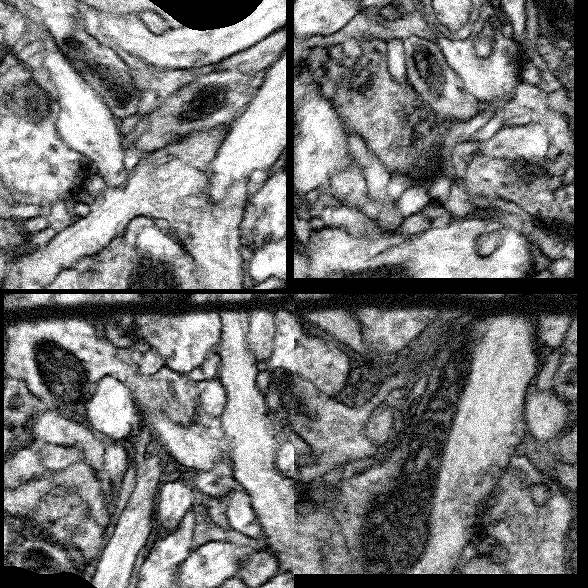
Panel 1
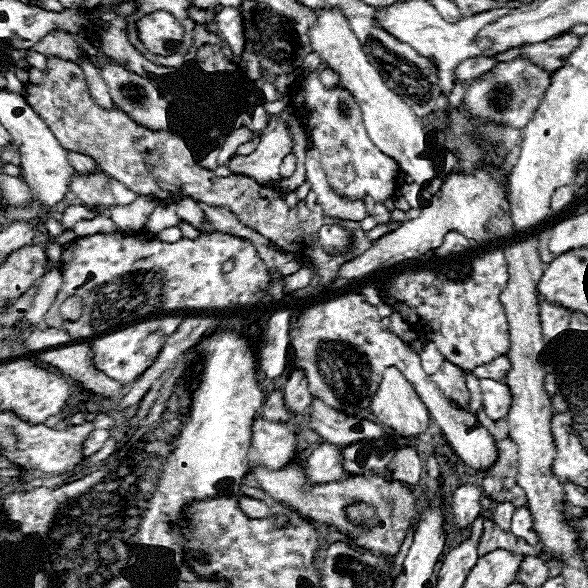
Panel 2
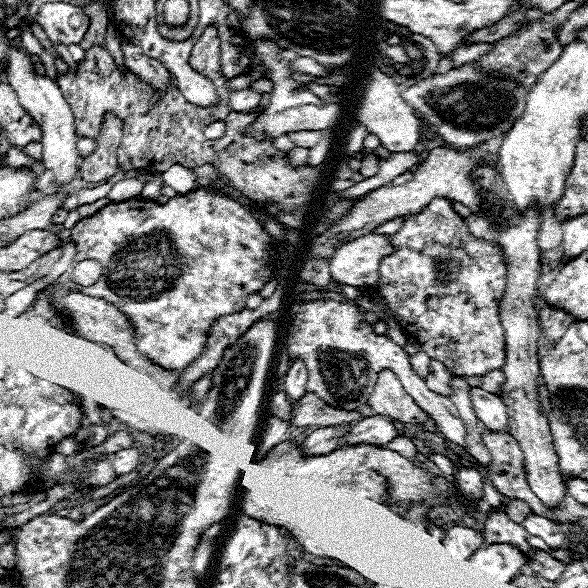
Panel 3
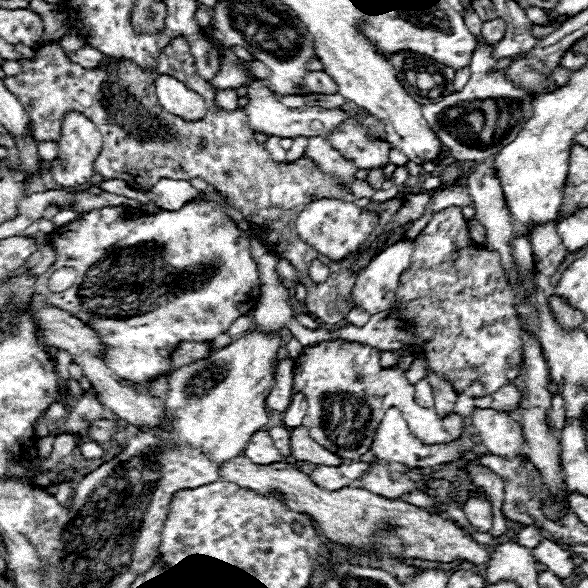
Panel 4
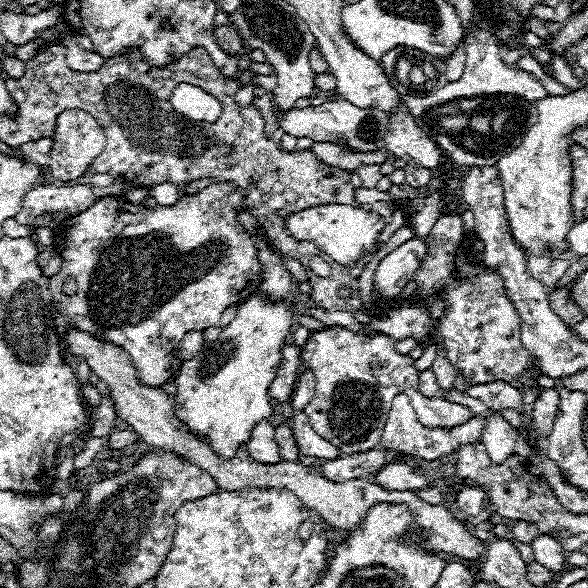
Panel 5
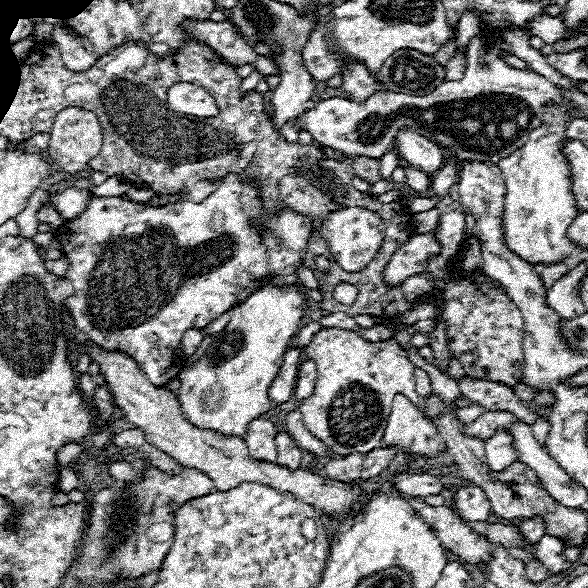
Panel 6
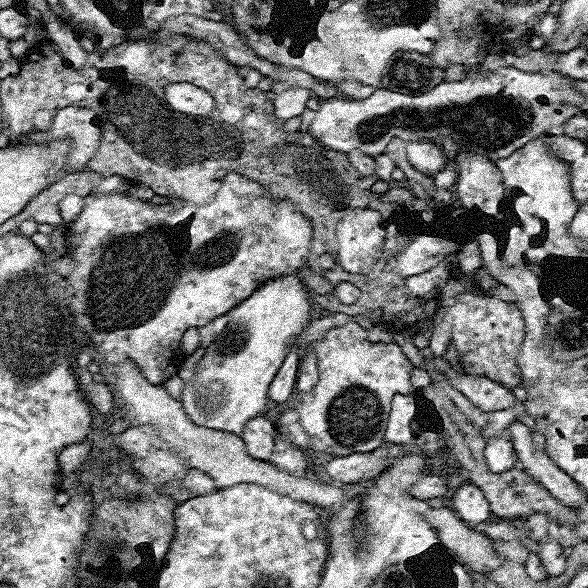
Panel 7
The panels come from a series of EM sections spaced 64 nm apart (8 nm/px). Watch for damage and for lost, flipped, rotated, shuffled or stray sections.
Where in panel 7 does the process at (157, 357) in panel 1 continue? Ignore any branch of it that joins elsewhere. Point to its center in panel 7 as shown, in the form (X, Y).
(421, 379)

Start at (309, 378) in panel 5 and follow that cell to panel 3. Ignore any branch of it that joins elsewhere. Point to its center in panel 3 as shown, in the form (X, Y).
(296, 380)

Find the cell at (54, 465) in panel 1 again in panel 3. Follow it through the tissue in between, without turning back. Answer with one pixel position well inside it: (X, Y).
(377, 431)

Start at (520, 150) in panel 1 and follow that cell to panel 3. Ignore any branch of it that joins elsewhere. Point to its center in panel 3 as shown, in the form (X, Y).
(296, 111)

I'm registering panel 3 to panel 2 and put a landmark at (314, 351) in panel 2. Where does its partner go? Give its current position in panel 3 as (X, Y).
(311, 354)

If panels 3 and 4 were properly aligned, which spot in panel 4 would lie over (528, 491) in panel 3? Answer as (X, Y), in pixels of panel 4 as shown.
(538, 513)

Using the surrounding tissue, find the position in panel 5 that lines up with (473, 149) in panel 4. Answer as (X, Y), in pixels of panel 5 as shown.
(472, 154)

